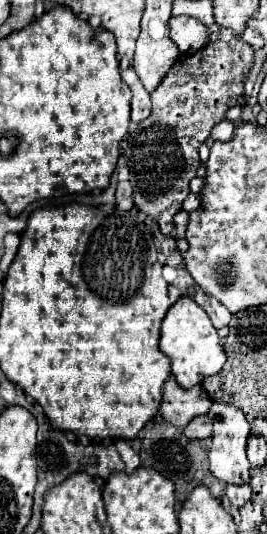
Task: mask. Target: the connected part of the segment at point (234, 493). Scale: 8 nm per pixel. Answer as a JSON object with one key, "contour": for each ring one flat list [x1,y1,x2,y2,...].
{"contour":[[227,484,225,494,227,494,227,498,231,500,231,504,233,504,235,508,241,508,241,506,251,498,251,486,249,486,249,484,243,484,243,486]]}

